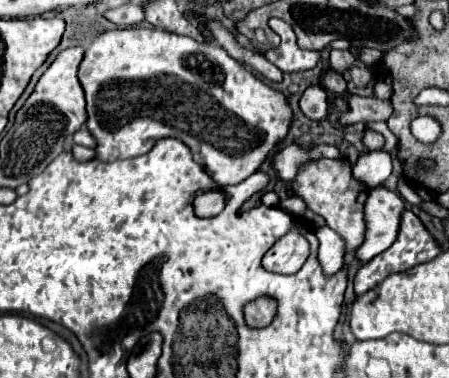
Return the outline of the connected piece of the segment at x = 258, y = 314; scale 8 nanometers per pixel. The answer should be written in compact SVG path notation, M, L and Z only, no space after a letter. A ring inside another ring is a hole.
M260 296L244 304L244 320L248 328L266 328L276 316L276 300L270 296Z

